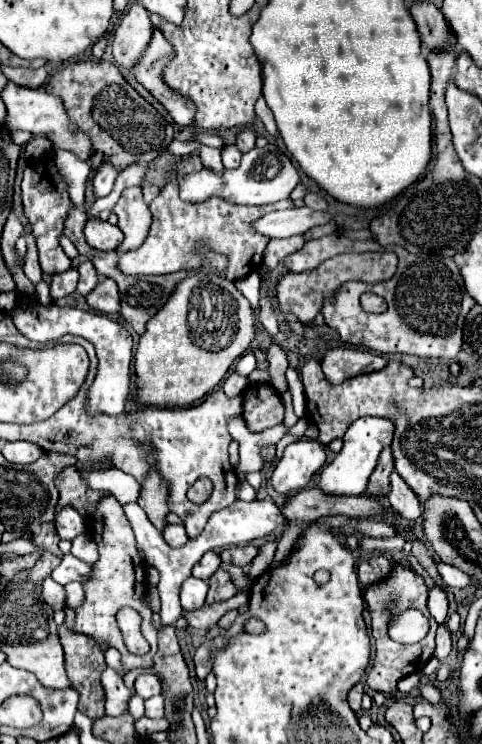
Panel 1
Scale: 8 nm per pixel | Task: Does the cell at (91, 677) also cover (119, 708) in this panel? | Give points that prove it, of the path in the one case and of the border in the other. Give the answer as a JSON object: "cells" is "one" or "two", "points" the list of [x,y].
{"cells":"two","points":[[105,715],[106,696],[104,688],[102,687],[101,676],[102,673],[106,670],[106,667]]}

